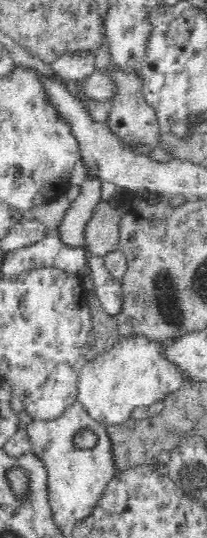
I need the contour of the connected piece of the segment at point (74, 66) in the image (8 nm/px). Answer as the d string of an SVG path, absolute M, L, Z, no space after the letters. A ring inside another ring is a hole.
M83 51L79 55L68 53L59 56L52 64L54 77L72 85L83 80L97 69L96 54Z

